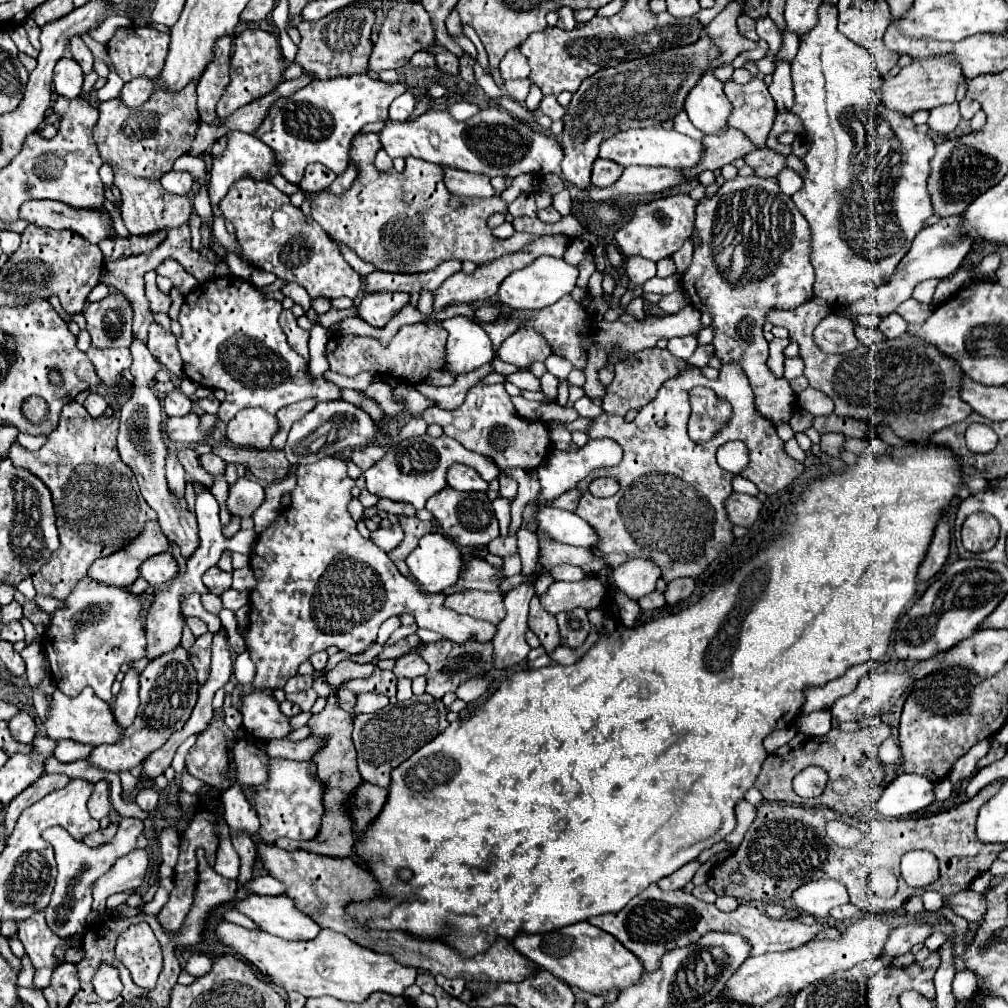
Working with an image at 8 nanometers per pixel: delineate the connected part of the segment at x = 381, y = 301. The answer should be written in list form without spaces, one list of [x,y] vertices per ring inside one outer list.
[[[368,293],[356,307],[356,317],[372,327],[384,327],[408,301],[408,293]]]

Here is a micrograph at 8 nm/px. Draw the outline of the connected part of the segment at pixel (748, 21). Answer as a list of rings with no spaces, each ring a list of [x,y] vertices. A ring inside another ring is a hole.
[[[742,13],[738,17],[738,31],[742,37],[750,39],[750,41],[758,41],[758,35],[756,35],[756,21],[752,17],[748,17],[746,13]]]

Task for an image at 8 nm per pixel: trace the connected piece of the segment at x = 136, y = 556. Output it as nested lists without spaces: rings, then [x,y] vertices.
[[[148,521],[144,531],[134,537],[124,549],[94,561],[88,575],[98,581],[108,581],[108,585],[128,587],[140,575],[140,565],[148,557],[164,551],[170,551],[170,541],[166,539],[156,521]]]

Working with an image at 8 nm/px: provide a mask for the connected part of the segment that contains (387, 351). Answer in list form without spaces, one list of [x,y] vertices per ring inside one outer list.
[[[404,325],[400,331],[388,341],[388,345],[380,343],[374,337],[360,337],[360,335],[332,335],[326,345],[326,359],[330,363],[330,369],[348,377],[354,377],[362,371],[374,371],[374,373],[388,373],[400,379],[402,383],[422,383],[426,381],[428,373],[432,369],[442,369],[442,357],[444,357],[444,345],[446,345],[446,329],[438,325]]]

